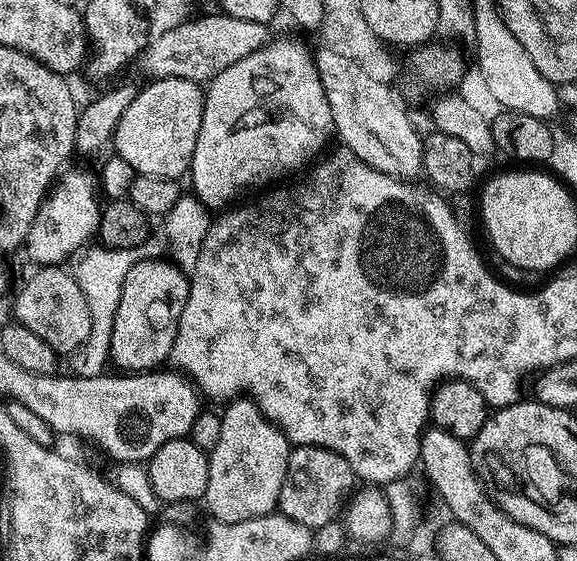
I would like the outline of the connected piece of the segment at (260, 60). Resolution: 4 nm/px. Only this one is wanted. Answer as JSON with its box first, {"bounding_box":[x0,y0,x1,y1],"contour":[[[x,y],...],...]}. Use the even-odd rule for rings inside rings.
{"bounding_box":[189,39,334,209],"contour":[[[272,39],[261,50],[221,70],[221,74],[206,85],[201,134],[197,134],[197,146],[189,169],[192,193],[208,209],[222,209],[248,188],[263,188],[276,183],[280,181],[277,179],[303,167],[309,160],[314,161],[331,138],[333,140],[334,132],[333,111],[318,77],[314,55],[310,51],[307,53],[306,46],[295,40]]]}

